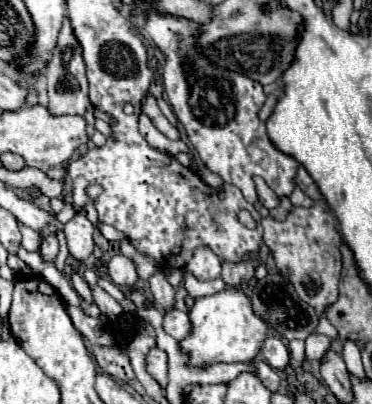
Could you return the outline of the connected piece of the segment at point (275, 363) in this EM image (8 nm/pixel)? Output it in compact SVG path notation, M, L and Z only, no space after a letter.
M270 336L264 346L262 346L262 360L268 362L272 368L276 370L284 370L288 366L290 360L290 352L286 348L286 344L280 338Z

